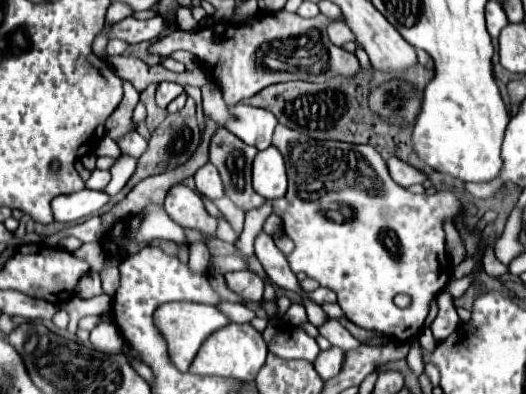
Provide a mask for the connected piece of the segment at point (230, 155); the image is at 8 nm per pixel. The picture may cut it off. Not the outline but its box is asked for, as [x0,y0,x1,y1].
[209,128,267,212]

